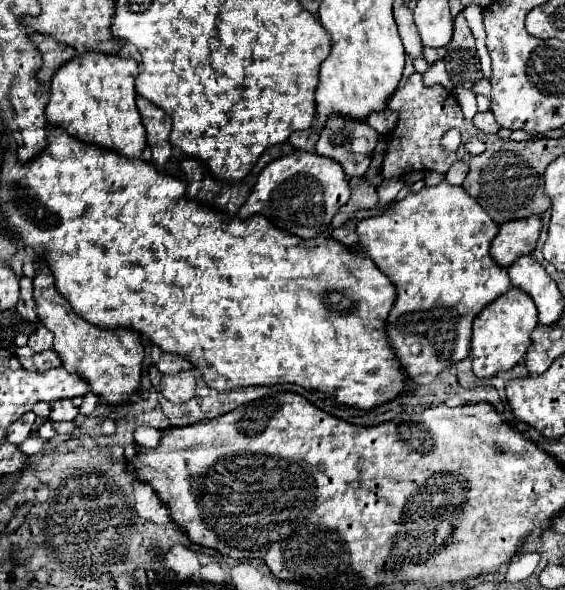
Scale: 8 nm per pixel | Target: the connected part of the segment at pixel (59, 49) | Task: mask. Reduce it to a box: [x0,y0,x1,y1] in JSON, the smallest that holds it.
[30,33,76,85]

